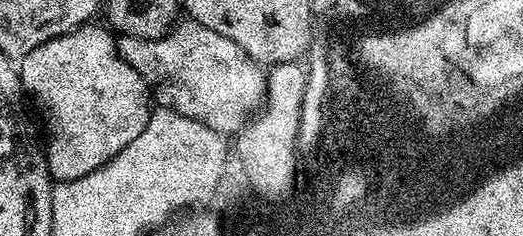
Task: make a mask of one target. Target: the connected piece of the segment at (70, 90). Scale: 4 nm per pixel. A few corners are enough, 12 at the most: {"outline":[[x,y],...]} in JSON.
{"outline":[[90,23],[20,58],[54,182],[143,135],[151,90]]}

